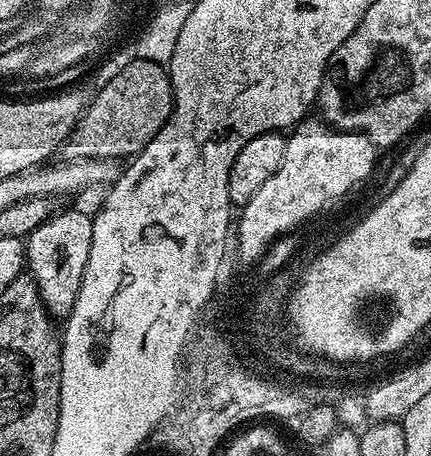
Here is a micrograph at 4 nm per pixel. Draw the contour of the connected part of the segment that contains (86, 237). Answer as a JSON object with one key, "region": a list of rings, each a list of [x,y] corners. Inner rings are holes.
{"region":[[[71,208],[68,212],[56,211],[54,215],[41,222],[32,233],[25,237],[25,264],[30,275],[39,288],[39,297],[47,308],[47,313],[56,321],[66,321],[73,310],[77,294],[81,290],[81,278],[85,274],[85,266],[89,262],[89,246],[93,238],[93,219],[83,212]]]}

